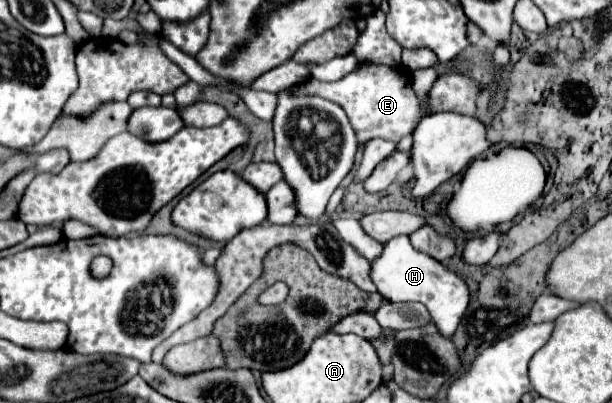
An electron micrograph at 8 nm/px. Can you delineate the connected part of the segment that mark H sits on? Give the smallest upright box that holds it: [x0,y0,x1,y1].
[370,235,468,337]

